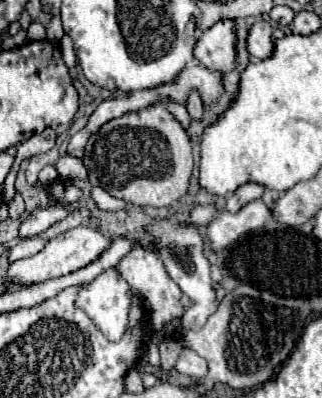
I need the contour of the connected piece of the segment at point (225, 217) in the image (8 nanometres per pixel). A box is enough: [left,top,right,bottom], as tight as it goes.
[207,199,273,253]

